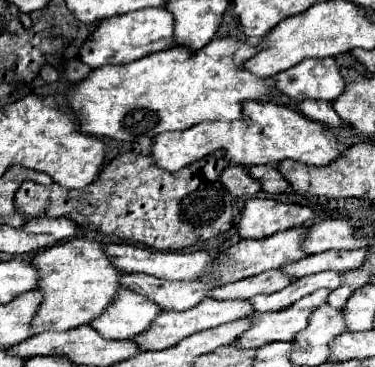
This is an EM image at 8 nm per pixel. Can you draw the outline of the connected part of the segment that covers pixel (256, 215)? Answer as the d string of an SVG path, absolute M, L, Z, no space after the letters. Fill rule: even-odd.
M249 199L237 223L243 239L265 239L277 231L301 227L311 223L313 211L295 203L281 203L273 199Z

